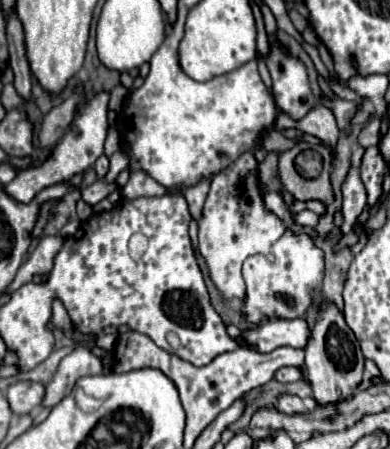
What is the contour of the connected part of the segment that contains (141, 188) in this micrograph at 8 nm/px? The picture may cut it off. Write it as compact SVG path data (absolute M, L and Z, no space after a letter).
M131 172L129 182L123 186L125 198L141 198L141 196L163 196L169 188L161 188L157 180L153 180L147 172Z

